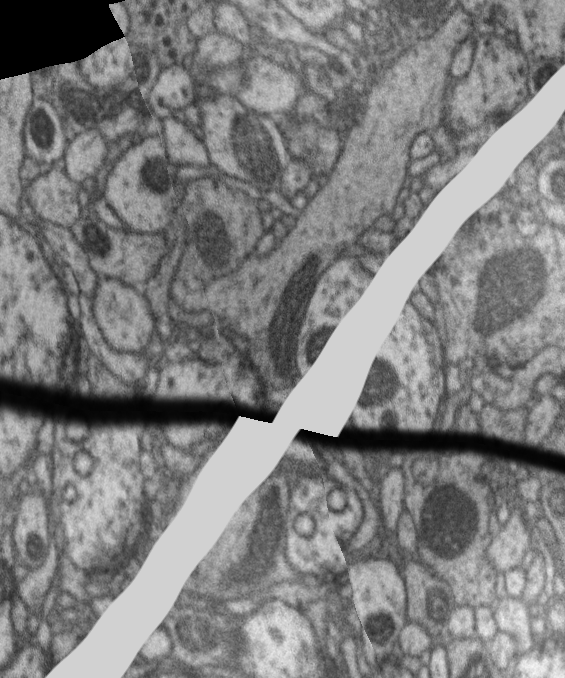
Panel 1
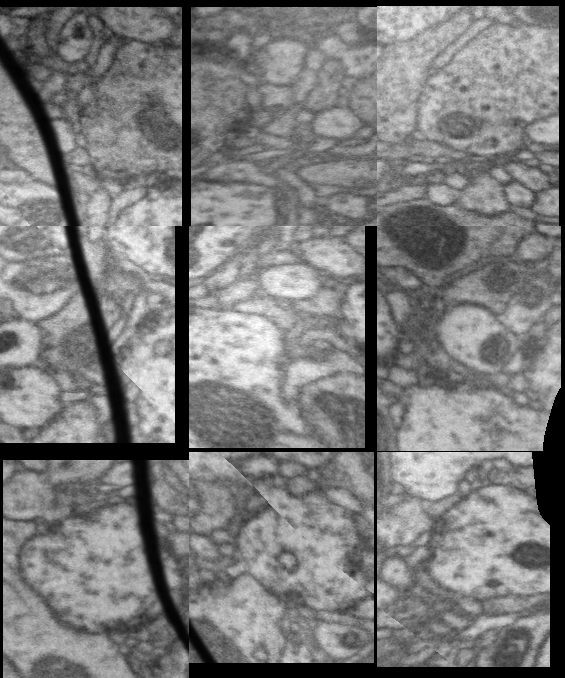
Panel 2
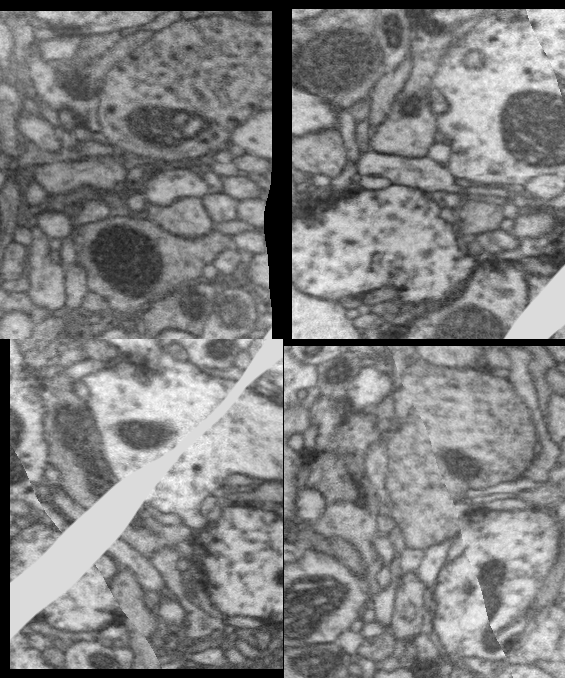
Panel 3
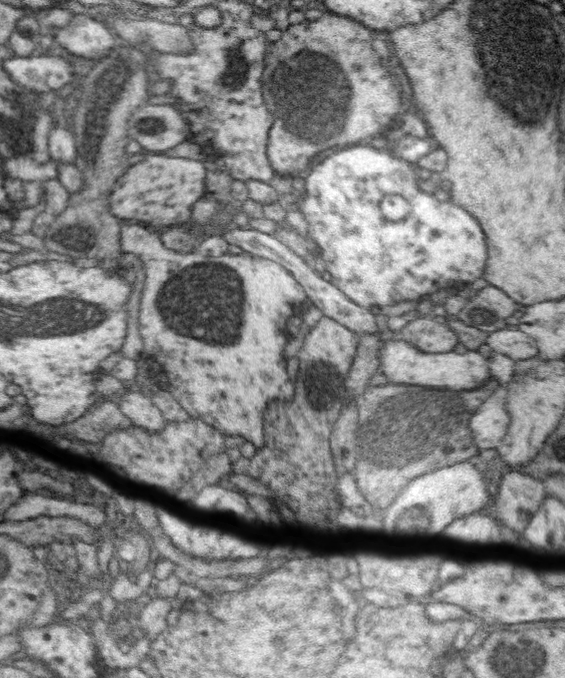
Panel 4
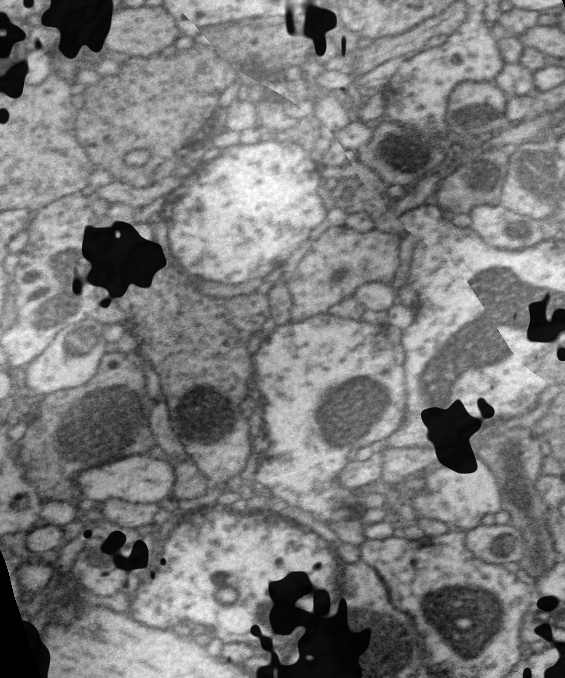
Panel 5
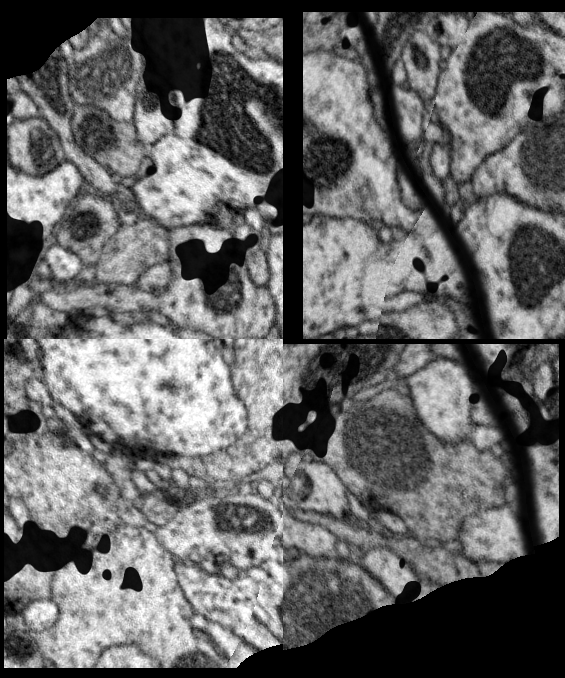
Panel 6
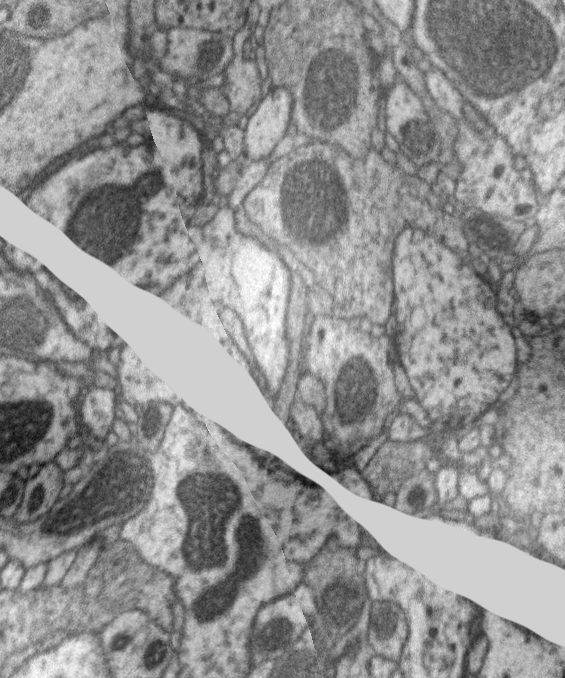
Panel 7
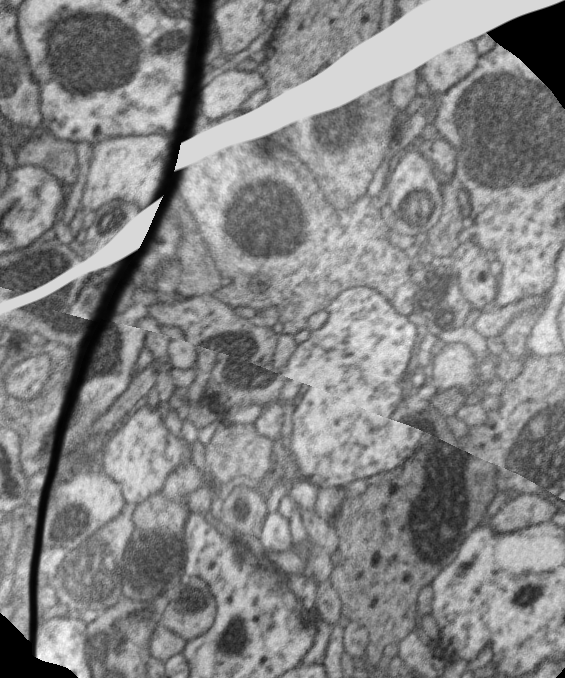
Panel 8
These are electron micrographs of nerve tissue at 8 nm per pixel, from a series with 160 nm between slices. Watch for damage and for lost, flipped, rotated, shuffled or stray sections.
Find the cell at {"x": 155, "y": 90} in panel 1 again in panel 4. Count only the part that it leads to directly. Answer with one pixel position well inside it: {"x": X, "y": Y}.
{"x": 547, "y": 321}

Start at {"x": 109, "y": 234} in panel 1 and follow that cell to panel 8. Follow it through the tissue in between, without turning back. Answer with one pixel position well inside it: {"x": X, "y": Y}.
{"x": 239, "y": 21}

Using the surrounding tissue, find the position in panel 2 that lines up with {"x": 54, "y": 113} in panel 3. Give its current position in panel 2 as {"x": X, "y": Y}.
{"x": 369, "y": 116}

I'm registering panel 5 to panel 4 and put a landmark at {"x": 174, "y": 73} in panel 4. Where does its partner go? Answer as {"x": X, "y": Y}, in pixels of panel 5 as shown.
{"x": 506, "y": 601}

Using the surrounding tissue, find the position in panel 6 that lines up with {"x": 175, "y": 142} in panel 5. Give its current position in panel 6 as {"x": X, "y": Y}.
{"x": 63, "y": 446}

